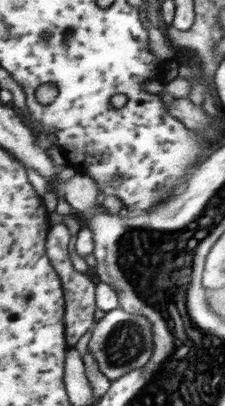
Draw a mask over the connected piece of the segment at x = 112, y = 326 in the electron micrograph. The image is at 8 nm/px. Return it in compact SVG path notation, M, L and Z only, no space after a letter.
M122 307L107 312L106 317L96 324L90 341L90 353L96 358L102 373L113 382L124 374L142 369L155 350L152 328L153 323L147 317L134 315Z

